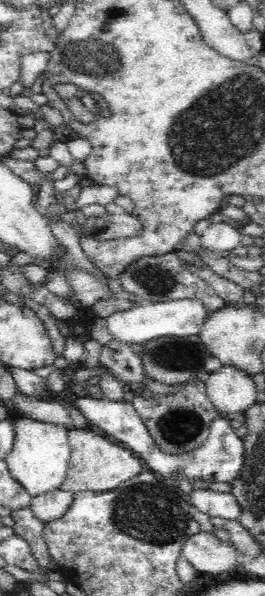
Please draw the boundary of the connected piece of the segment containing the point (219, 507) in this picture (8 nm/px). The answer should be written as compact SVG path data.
M192 489L187 497L193 507L197 507L210 518L221 517L230 521L240 521L242 507L231 493L218 492L210 489Z

